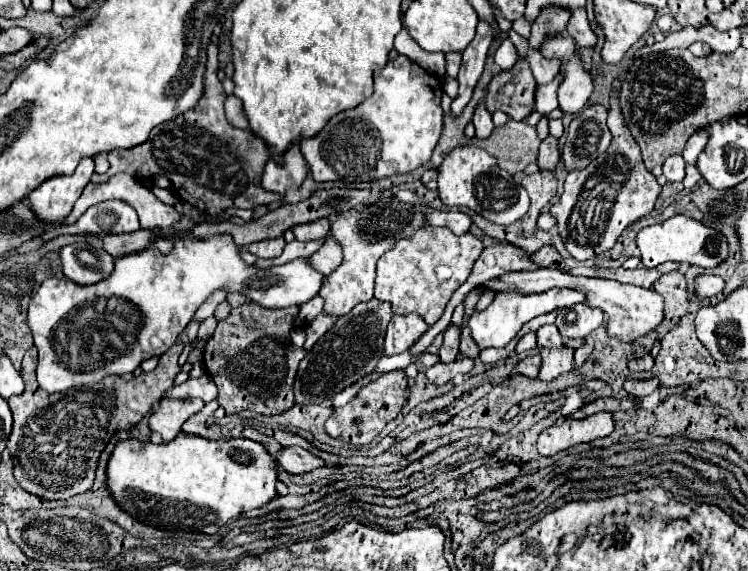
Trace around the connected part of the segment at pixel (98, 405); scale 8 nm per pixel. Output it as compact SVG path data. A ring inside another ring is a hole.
M191 321L179 335L177 343L173 343L173 347L169 347L159 357L155 371L123 381L125 385L117 385L119 381L107 385L105 379L89 387L79 387L79 395L77 387L55 395L43 391L35 379L37 349L31 347L25 353L21 367L25 391L23 395L9 399L9 407L13 411L13 433L7 441L7 451L13 459L13 475L17 483L31 495L37 495L45 501L63 501L73 495L91 491L99 455L107 447L109 439L117 431L129 431L135 427L148 414L153 403L165 397L165 391L173 385L175 375L181 371L177 359L185 343L197 337L197 329L199 323ZM93 425L95 429L91 429Z

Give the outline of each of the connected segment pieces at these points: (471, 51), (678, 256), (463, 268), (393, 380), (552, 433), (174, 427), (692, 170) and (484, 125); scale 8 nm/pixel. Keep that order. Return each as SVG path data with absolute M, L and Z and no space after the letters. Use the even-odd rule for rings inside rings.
M479 21L475 39L463 51L463 63L461 63L461 71L459 71L459 77L457 77L459 93L451 103L451 117L459 117L463 107L469 103L473 87L477 85L477 81L483 73L483 65L485 65L485 57L487 57L491 41L493 41L491 27L487 27L487 23L483 23L483 21Z
M675 215L659 225L641 229L635 241L637 241L637 249L641 251L641 263L649 269L665 261L689 263L689 265L699 265L699 267L717 267L727 257L727 251L729 251L727 241L721 233L685 215Z
M421 227L415 235L399 239L391 251L385 251L377 261L375 299L387 301L393 313L419 313L429 325L441 319L451 295L467 281L475 259L481 255L483 243L471 235L453 235L445 227Z
M391 371L391 373L385 373L385 375L369 381L359 391L359 395L355 395L345 407L333 411L333 415L325 421L325 433L333 439L339 439L339 441L351 443L351 445L371 443L383 431L383 427L399 415L399 411L405 403L405 399L403 399L405 389L407 389L407 377L403 371Z
M595 413L587 419L565 419L557 427L549 427L539 435L537 451L541 457L553 457L579 443L591 443L595 439L607 437L613 431L611 413Z
M165 397L157 411L149 417L151 431L157 431L163 441L171 441L181 433L181 425L203 407L201 399L169 399Z
M687 165L687 167L685 167L685 177L683 179L683 185L685 185L685 189L691 189L691 187L695 187L699 181L701 181L701 173L697 171L697 167L693 167L693 165Z
M479 101L477 109L475 109L475 115L473 115L473 125L475 125L475 137L477 139L485 139L495 129L495 125L491 121L491 115L485 109L485 101Z

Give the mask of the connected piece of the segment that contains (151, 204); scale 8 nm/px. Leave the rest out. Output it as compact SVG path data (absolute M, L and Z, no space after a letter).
M119 173L119 175L113 175L109 181L105 181L105 183L101 183L101 185L89 183L89 185L83 189L83 195L77 199L77 203L75 203L75 207L73 207L73 211L71 211L71 215L69 215L63 223L73 225L91 205L97 205L97 203L107 201L107 199L123 199L123 201L127 201L127 203L137 211L137 215L141 215L141 227L143 227L143 229L169 229L171 225L175 225L175 223L181 219L181 213L177 213L173 205L161 203L161 201L159 201L149 189L145 189L135 177L131 177L131 175L127 175L127 173Z

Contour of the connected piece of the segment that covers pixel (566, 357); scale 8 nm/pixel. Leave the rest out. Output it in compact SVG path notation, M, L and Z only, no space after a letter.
M561 347L561 349L549 349L547 353L543 353L541 359L541 369L537 379L541 381L551 381L567 371L573 369L573 349L569 347Z

